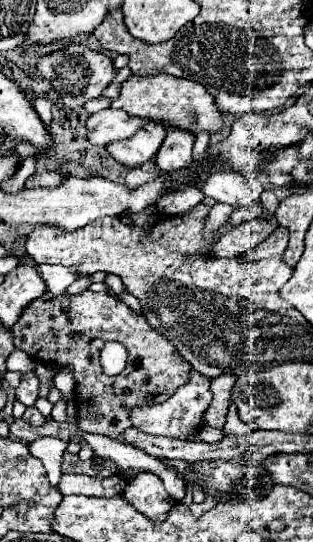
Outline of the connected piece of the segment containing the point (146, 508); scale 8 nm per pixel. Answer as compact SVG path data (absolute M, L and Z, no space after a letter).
M139 473L125 487L125 497L151 521L163 521L171 509L171 497L163 487L163 481L153 473Z

